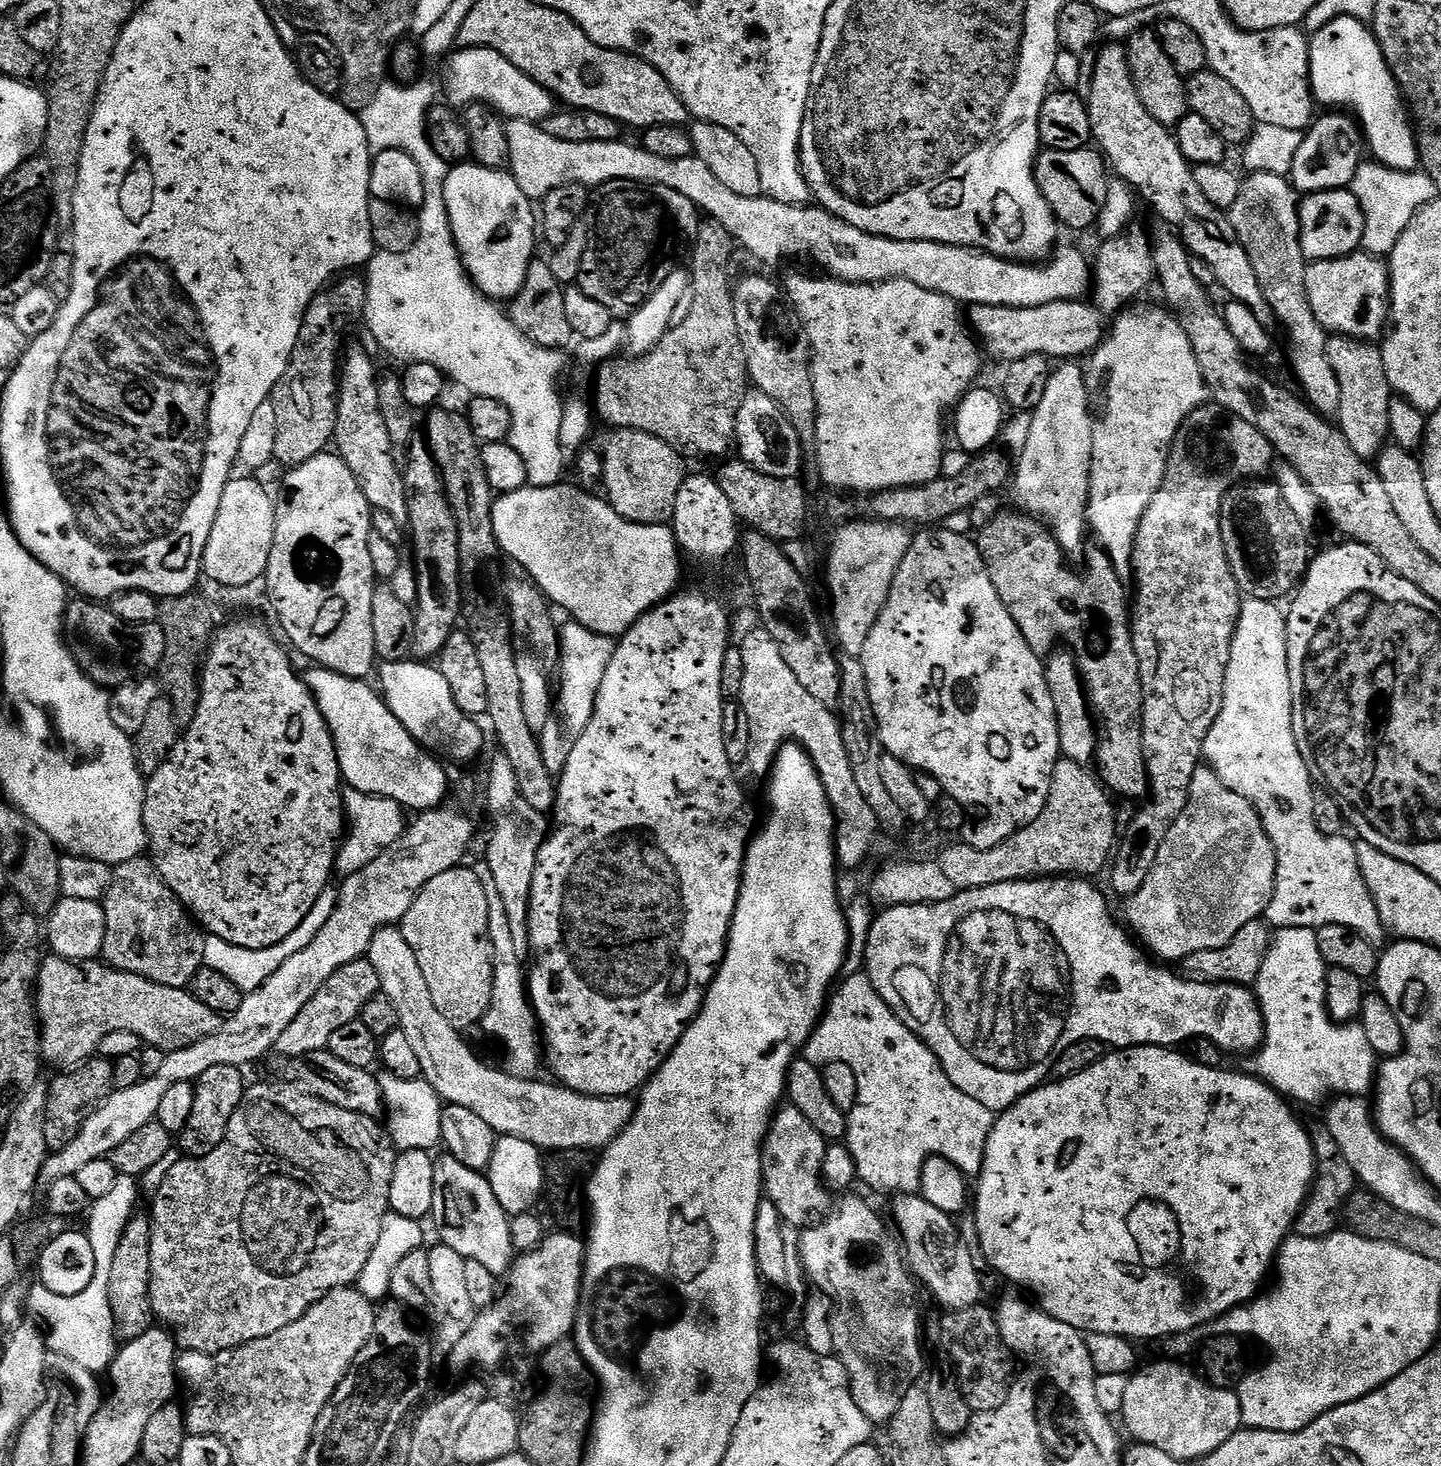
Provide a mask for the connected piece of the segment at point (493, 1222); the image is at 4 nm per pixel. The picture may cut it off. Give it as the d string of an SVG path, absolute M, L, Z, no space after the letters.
M447 1154L435 1163L430 1218L434 1220L439 1241L465 1261L476 1262L486 1271L500 1276L510 1269L514 1260L510 1220L495 1200L487 1177L462 1166Z

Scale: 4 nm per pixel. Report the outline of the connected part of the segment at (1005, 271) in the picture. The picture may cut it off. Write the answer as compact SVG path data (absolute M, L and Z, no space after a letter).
M828 211L824 214L822 270L831 279L846 281L847 284L908 281L964 306L1004 305L1007 308L1030 309L1054 301L1081 299L1090 286L1090 266L1087 259L1084 260L1076 250L1053 258L1040 265L1027 264L944 243L884 239L860 231Z

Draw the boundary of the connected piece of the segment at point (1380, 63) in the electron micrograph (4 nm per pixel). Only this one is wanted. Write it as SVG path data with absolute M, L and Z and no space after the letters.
M1340 16L1311 33L1306 84L1317 105L1349 108L1360 119L1368 148L1372 151L1371 159L1377 165L1393 172L1417 171L1420 150L1416 146L1416 134L1406 101L1400 95L1400 87L1365 21Z

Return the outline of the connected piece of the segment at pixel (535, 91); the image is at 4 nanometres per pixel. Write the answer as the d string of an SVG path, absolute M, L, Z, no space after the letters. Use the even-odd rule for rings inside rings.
M460 48L443 57L440 68L439 87L447 103L457 110L463 110L469 104L481 103L493 112L508 120L521 120L531 124L540 124L547 116L557 111L558 101L551 92L547 92L534 78L522 74L518 66L506 62L502 54L489 48Z

